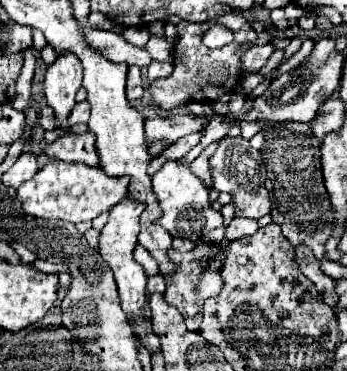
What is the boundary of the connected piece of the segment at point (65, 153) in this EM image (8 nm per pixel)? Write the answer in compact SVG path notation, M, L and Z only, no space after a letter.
M66 134L66 138L58 138L54 144L44 148L44 154L64 162L86 162L90 166L98 166L100 158L96 158L94 134Z

